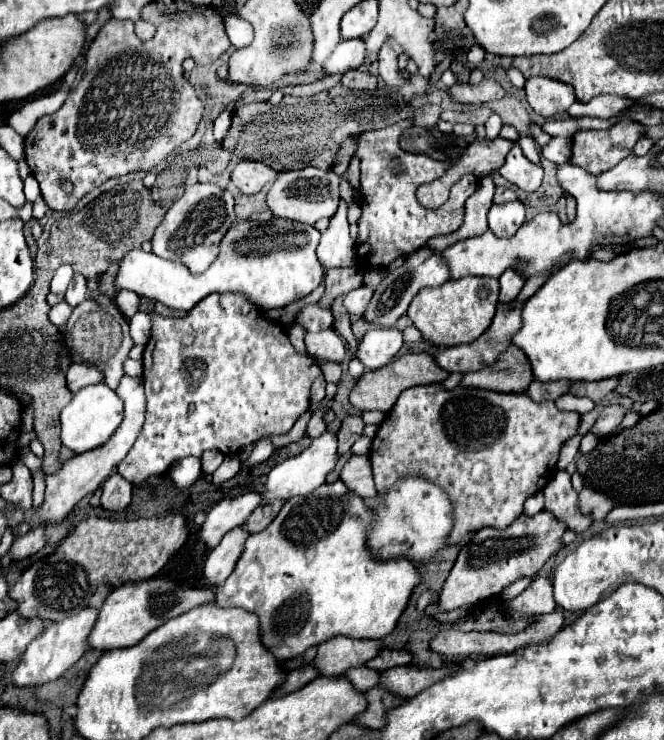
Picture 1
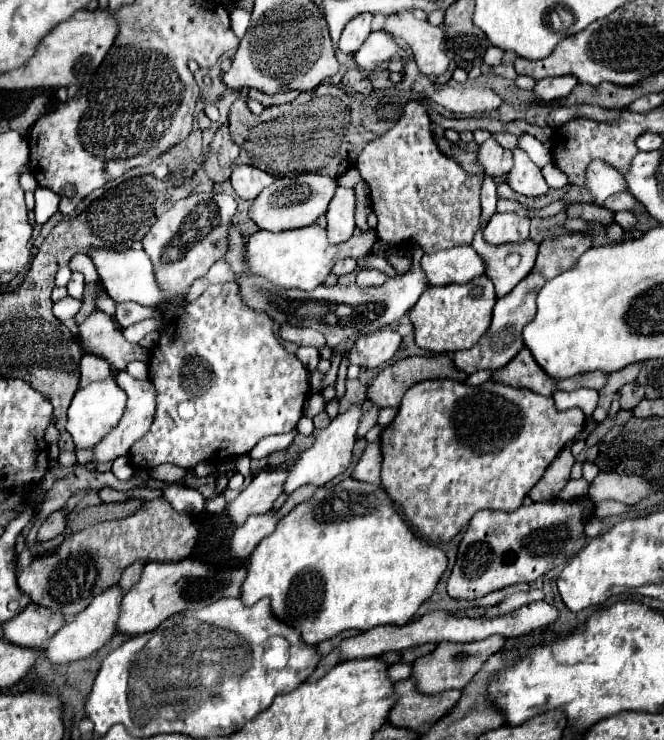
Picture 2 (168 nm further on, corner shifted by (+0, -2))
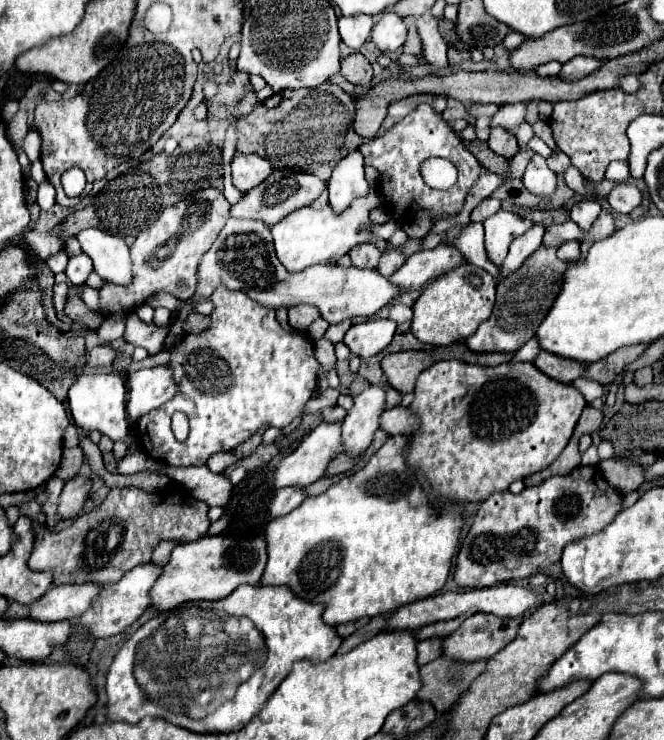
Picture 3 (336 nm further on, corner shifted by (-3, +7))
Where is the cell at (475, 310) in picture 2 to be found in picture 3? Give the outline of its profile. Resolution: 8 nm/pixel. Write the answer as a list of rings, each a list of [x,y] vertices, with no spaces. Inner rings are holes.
[[[463,264],[447,274],[441,274],[437,280],[423,288],[421,296],[413,306],[413,336],[419,342],[433,346],[447,346],[467,340],[479,328],[479,324],[491,316],[495,304],[495,286],[495,278],[473,264]]]

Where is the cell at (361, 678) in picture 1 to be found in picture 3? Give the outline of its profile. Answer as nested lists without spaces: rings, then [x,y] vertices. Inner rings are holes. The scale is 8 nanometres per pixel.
[[[429,638],[429,640],[419,642],[419,648],[417,648],[419,650],[419,658],[417,658],[419,666],[437,660],[441,656],[441,652],[443,652],[441,646],[443,646],[443,638]]]

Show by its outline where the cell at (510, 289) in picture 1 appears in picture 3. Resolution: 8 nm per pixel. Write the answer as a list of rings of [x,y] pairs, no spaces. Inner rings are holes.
[[[531,226],[525,234],[517,236],[517,238],[511,242],[509,254],[507,254],[505,262],[499,266],[501,278],[505,278],[505,276],[509,276],[511,272],[515,272],[515,270],[523,264],[523,260],[541,246],[543,232],[545,232],[543,226]]]

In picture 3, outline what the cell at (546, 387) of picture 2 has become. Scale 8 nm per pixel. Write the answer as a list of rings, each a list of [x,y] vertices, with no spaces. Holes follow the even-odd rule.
[[[541,352],[535,362],[533,362],[543,374],[559,380],[559,382],[573,382],[579,376],[585,376],[587,370],[587,362],[577,362],[577,360],[569,360],[569,358],[561,358],[557,354],[549,354],[549,352]]]

